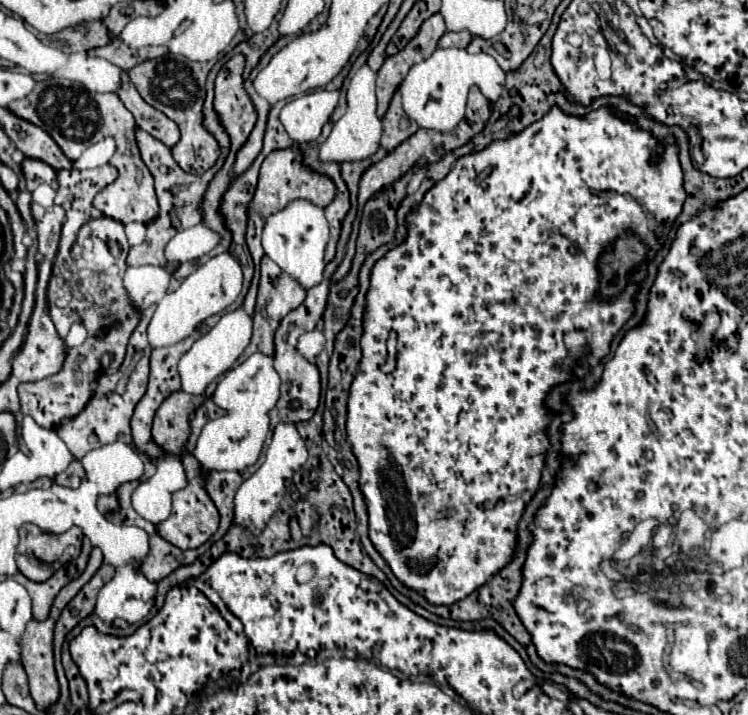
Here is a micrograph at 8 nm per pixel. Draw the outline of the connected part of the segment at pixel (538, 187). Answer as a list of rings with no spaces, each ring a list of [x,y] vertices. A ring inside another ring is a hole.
[[[600,108],[588,114],[588,118],[574,118],[566,116],[562,110],[550,110],[540,122],[534,122],[524,132],[514,134],[504,142],[492,142],[492,146],[488,146],[488,150],[482,150],[480,154],[468,154],[460,158],[452,166],[450,174],[426,192],[420,208],[410,212],[408,240],[402,246],[390,250],[372,268],[370,290],[366,296],[368,306],[364,316],[364,356],[360,362],[360,374],[356,374],[348,398],[348,442],[352,444],[352,450],[360,464],[360,490],[368,504],[370,540],[374,548],[388,562],[394,576],[406,588],[422,594],[430,604],[450,606],[454,602],[464,600],[468,594],[472,594],[472,590],[488,582],[488,578],[492,578],[492,574],[496,574],[500,566],[506,566],[508,558],[512,558],[512,548],[516,544],[516,524],[540,482],[544,452],[548,448],[548,438],[544,430],[546,422],[550,422],[550,416],[544,410],[542,400],[554,384],[570,378],[568,358],[564,354],[564,332],[583,330],[591,336],[593,354],[588,360],[589,369],[608,354],[608,346],[614,334],[626,324],[634,310],[632,294],[636,292],[636,284],[646,276],[646,268],[640,268],[638,274],[630,276],[630,284],[620,298],[616,298],[614,302],[598,302],[596,260],[600,250],[604,250],[622,230],[630,228],[640,234],[640,238],[650,246],[652,256],[662,244],[668,226],[680,214],[686,194],[682,188],[682,168],[678,162],[676,142],[672,138],[664,140],[666,152],[656,166],[650,164],[654,146],[654,136],[640,130],[638,126],[634,126],[634,122],[614,110]],[[392,330],[398,334],[398,362],[392,374],[384,374],[380,370],[378,358],[386,360],[386,340]],[[450,508],[454,508],[456,512],[450,514]]]

